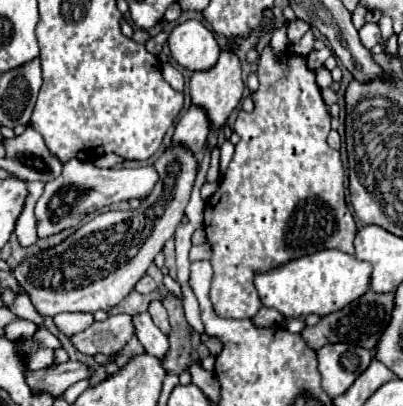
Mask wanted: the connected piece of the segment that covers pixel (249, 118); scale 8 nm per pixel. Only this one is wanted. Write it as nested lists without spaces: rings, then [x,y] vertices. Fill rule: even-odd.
[[[270,45],[262,51],[260,59],[258,59],[258,79],[260,79],[260,89],[252,95],[254,99],[254,111],[250,115],[238,115],[236,119],[236,125],[234,125],[234,131],[240,135],[240,141],[236,145],[236,151],[234,151],[234,157],[220,181],[220,187],[218,191],[206,201],[206,211],[204,211],[204,231],[206,231],[206,239],[208,243],[212,245],[212,267],[214,267],[214,277],[212,277],[212,283],[210,283],[210,301],[212,301],[212,309],[218,317],[232,317],[232,319],[252,319],[258,309],[262,307],[262,301],[258,297],[258,291],[254,287],[254,275],[256,273],[266,273],[266,271],[272,271],[292,259],[298,259],[298,257],[304,257],[304,255],[310,255],[310,253],[316,253],[316,251],[322,251],[322,249],[340,249],[344,253],[354,253],[354,235],[356,235],[356,221],[352,217],[352,213],[348,211],[346,207],[346,201],[344,201],[344,181],[345,171],[342,167],[342,161],[340,161],[340,153],[330,149],[328,143],[326,143],[326,137],[330,133],[330,115],[328,115],[328,105],[322,101],[322,95],[320,95],[320,87],[316,85],[316,75],[314,71],[310,71],[306,67],[306,57],[300,57],[300,55],[290,55],[290,53],[284,53],[280,57],[276,57],[270,49]]]

